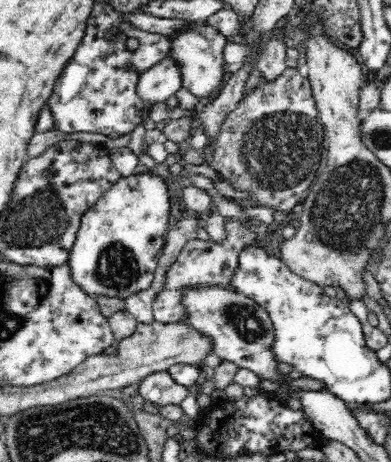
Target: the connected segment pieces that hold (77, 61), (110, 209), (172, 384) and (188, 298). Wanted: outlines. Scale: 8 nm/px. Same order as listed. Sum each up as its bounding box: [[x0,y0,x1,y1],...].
[[46,5,170,135],[67,171,170,299],[136,371,189,406],[182,286,279,378]]

